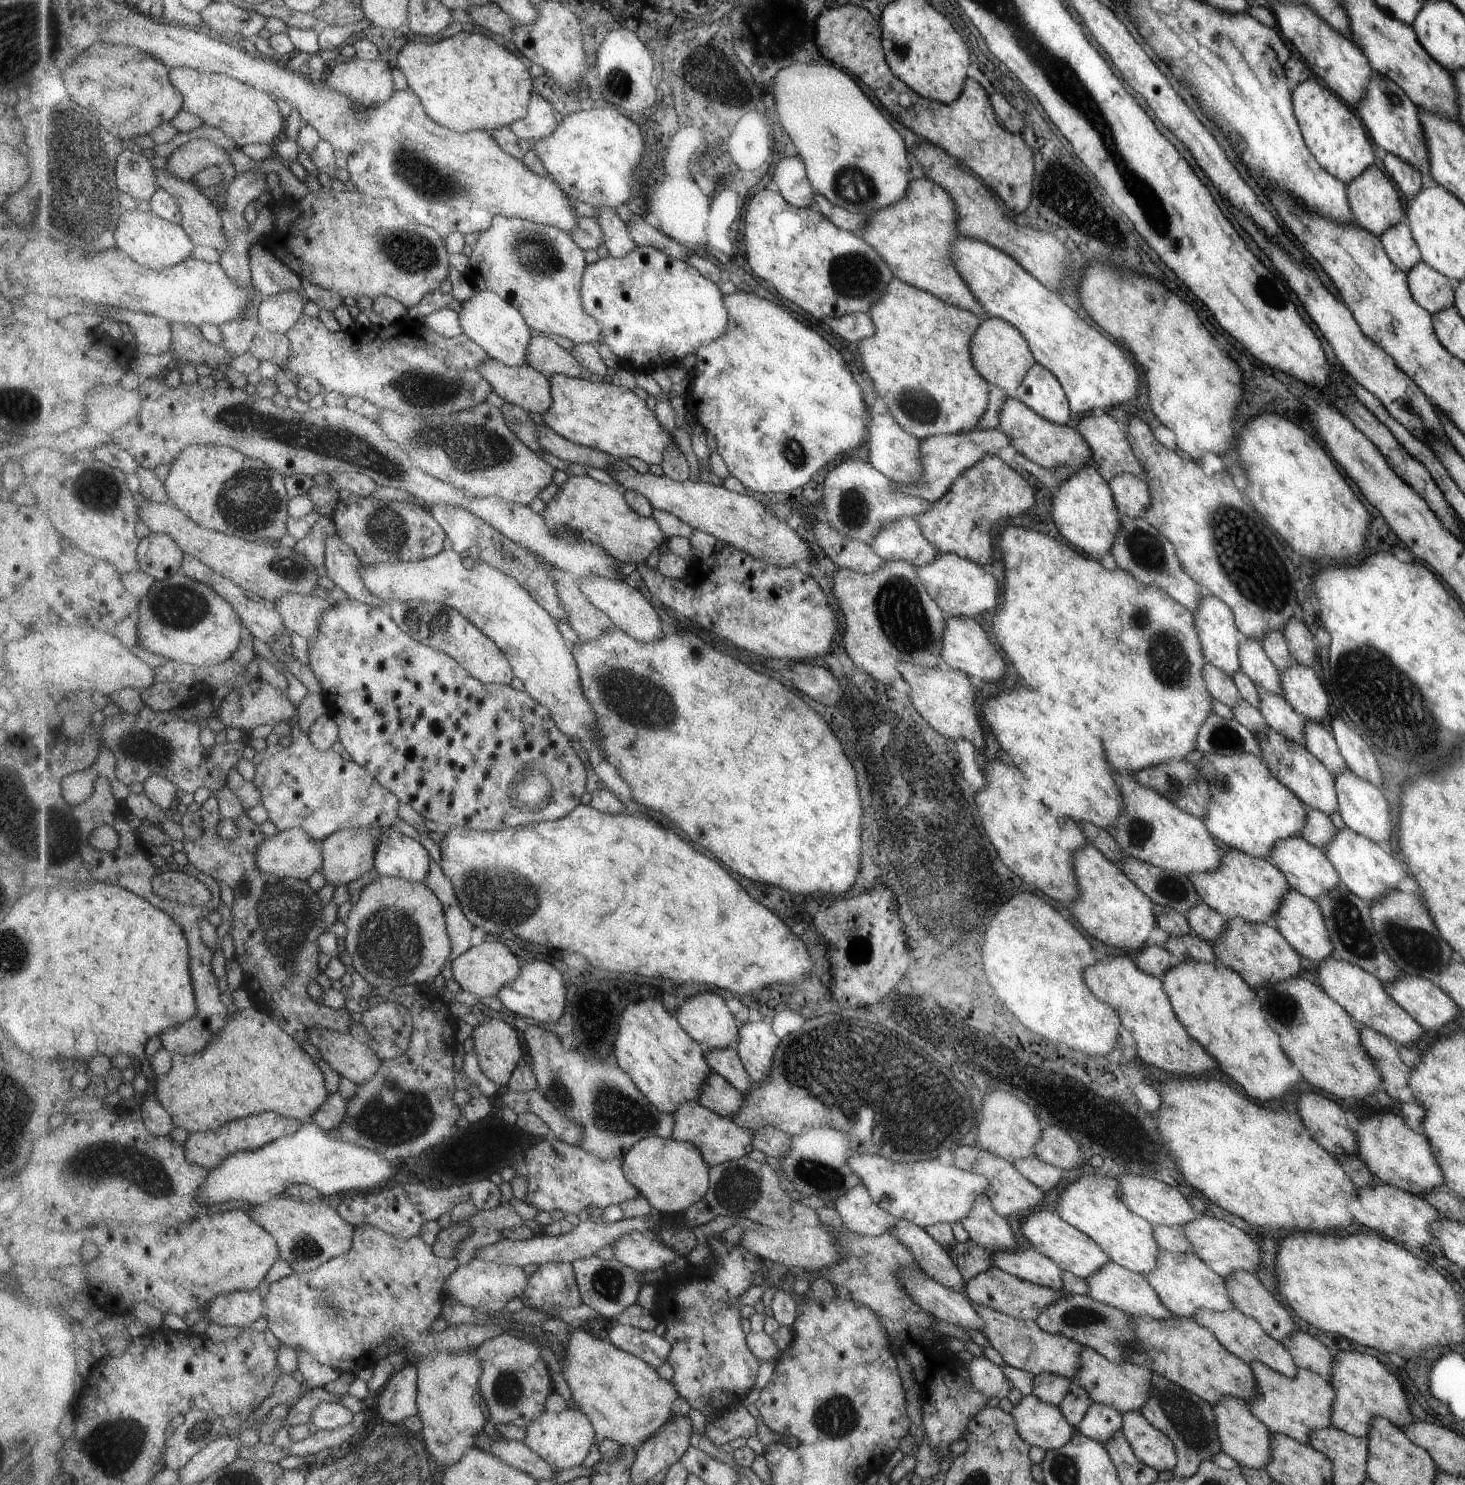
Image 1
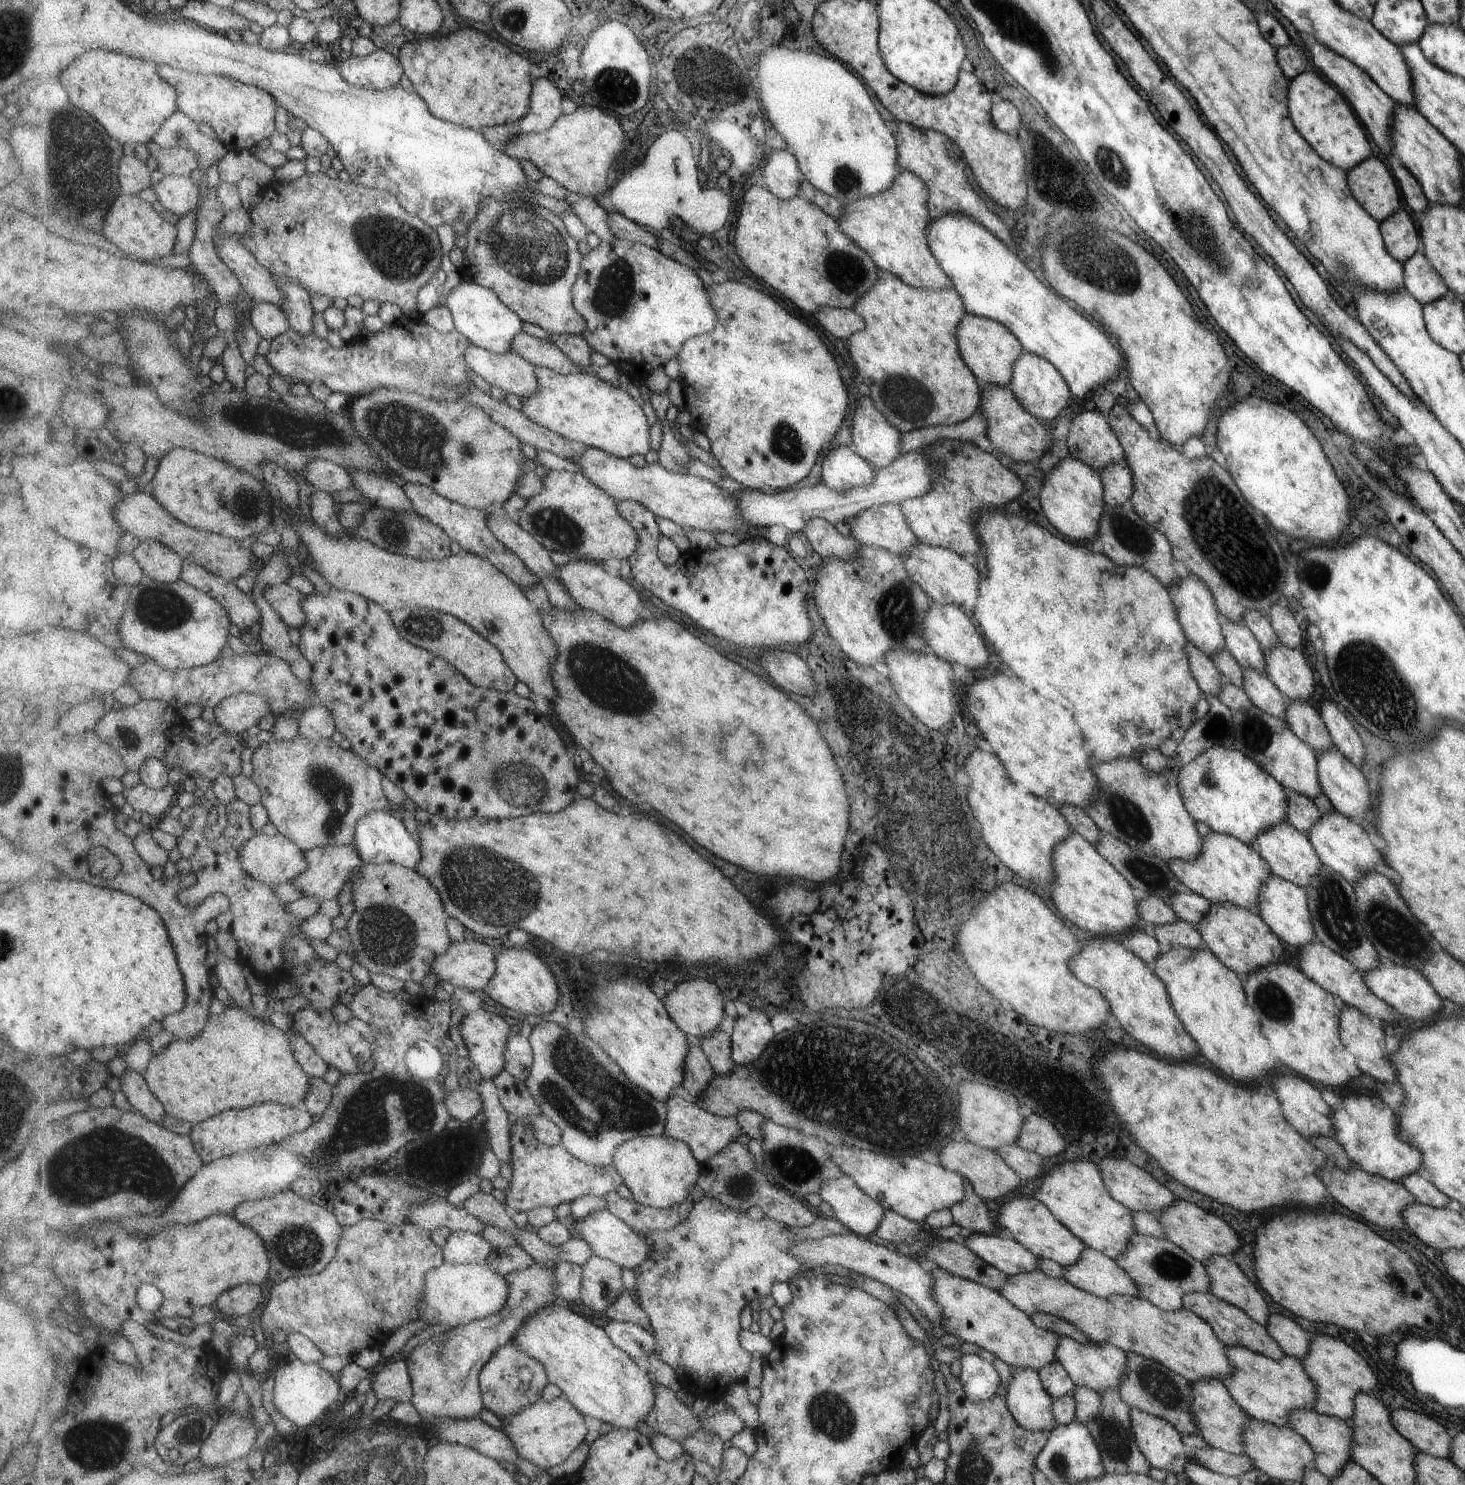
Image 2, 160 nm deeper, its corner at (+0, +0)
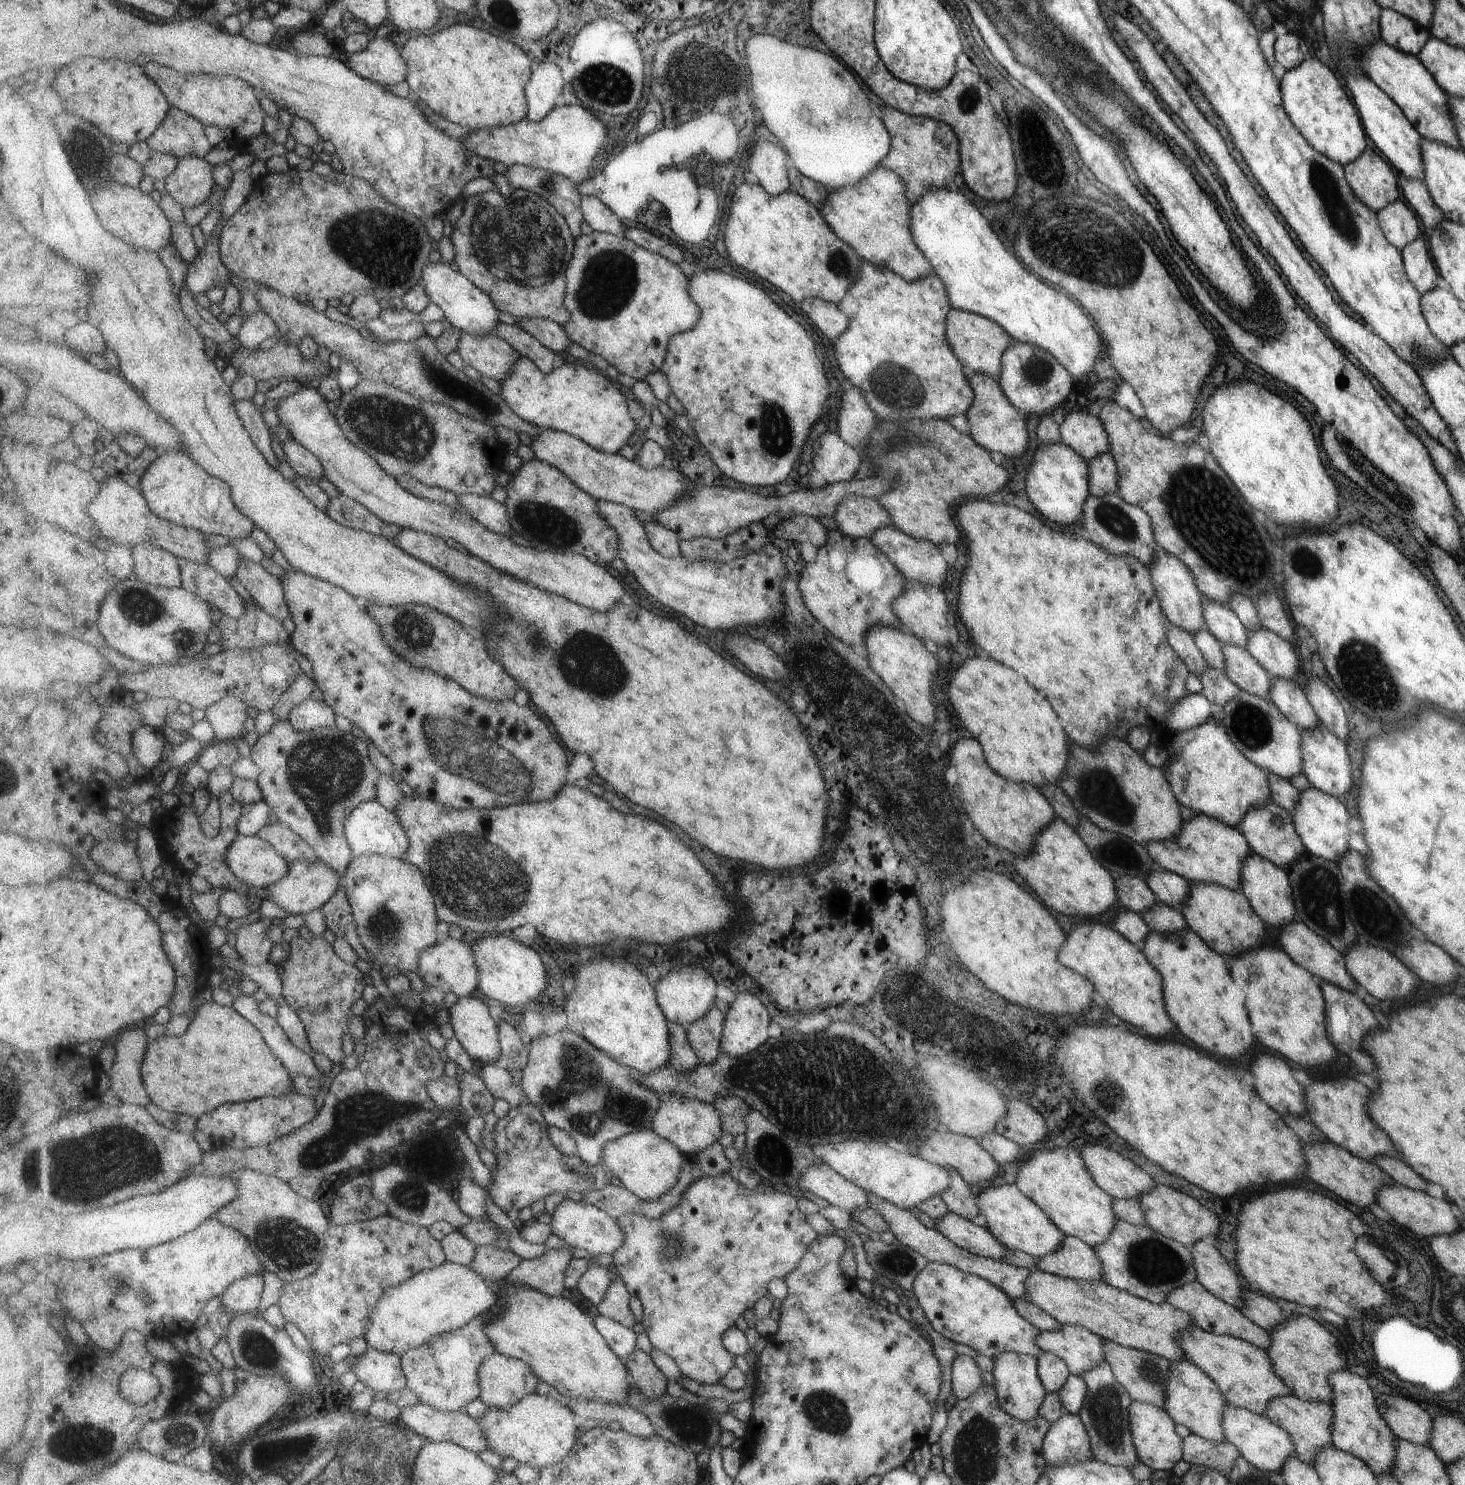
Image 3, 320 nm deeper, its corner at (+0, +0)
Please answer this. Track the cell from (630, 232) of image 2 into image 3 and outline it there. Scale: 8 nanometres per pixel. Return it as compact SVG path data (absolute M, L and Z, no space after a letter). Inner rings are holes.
M583 196L582 212L586 223L595 232L607 232L617 236L626 236L627 228L621 224L619 216L597 196Z

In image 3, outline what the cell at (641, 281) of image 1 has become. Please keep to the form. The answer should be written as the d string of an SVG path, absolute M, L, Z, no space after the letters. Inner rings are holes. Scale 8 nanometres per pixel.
M593 231L576 242L575 254L567 270L565 306L571 312L571 320L563 326L565 332L573 343L599 355L619 372L636 380L660 372L667 360L671 338L691 331L703 318L699 302L689 292L690 277L685 276L679 264L624 236Z

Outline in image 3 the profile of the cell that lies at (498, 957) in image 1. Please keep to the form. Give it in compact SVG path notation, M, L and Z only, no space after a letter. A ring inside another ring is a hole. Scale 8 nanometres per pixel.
M443 937L439 944L427 948L421 954L417 975L429 987L435 987L444 993L453 992L457 998L469 997L479 987L479 968L475 962L475 952L471 943L455 938Z

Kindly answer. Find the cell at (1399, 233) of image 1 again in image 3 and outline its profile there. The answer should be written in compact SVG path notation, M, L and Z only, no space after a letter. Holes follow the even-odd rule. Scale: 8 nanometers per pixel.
M1399 200L1381 208L1377 213L1377 218L1387 242L1400 253L1419 234L1419 226L1415 222L1413 212Z

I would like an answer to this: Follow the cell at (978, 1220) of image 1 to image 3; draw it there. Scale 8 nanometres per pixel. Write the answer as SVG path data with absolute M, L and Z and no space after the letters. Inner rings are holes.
M949 1170L951 1186L941 1192L940 1198L945 1202L948 1213L955 1214L965 1220L970 1220L979 1214L979 1208L975 1206L975 1196L969 1190L969 1186L963 1182L959 1172Z

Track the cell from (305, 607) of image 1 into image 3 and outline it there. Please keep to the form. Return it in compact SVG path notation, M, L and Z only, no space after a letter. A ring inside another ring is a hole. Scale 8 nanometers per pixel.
M241 558L235 576L256 604L270 616L279 622L292 618L282 580L269 574L261 564Z

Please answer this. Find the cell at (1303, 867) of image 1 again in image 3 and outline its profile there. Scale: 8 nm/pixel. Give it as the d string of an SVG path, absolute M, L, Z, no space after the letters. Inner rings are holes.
M1267 800L1259 808L1247 810L1243 820L1239 822L1239 831L1246 837L1247 844L1250 845L1253 853L1263 857L1263 860L1271 862L1277 868L1287 870L1295 860L1299 860L1301 855L1307 854L1306 846L1303 844L1297 830L1295 830L1290 812L1285 812L1272 800Z

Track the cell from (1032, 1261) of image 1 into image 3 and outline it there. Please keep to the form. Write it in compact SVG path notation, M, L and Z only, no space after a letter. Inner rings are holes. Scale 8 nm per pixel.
M947 1213L934 1221L934 1230L938 1231L955 1246L970 1254L1002 1261L1003 1252L1009 1250L1003 1246L982 1223L965 1220L955 1214Z

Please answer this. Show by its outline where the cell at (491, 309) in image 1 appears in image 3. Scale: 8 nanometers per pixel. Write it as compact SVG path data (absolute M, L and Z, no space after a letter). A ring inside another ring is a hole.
M442 259L431 263L423 272L423 279L427 282L427 294L431 303L438 305L446 319L456 328L469 332L471 336L491 336L495 334L499 321L499 306L495 300L477 284L473 284L467 276L455 271L449 263Z

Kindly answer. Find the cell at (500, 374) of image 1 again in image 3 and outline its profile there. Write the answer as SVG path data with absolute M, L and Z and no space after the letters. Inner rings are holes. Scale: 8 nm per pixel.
M463 331L458 353L463 362L481 375L503 383L511 376L511 368L521 362L522 355L503 338L491 336L471 336Z

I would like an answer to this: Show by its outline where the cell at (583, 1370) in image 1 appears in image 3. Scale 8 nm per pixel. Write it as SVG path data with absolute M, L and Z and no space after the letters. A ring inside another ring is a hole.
M505 1281L493 1286L507 1298L505 1310L485 1326L498 1352L525 1360L541 1380L567 1398L628 1404L635 1385L626 1360L611 1350L589 1314L569 1298L547 1296L539 1290Z

